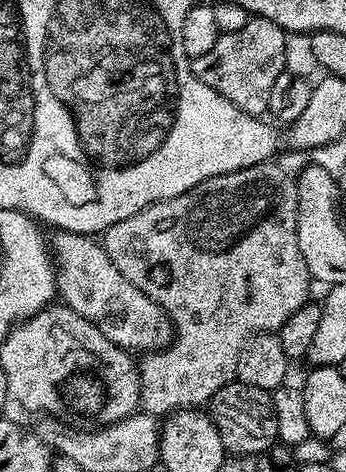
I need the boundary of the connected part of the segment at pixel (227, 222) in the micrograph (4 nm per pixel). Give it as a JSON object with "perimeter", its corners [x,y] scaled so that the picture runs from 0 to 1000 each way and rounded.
{"perimeter":[[[760,345],[731,350],[694,362],[671,362],[647,371],[624,371],[497,422],[474,422],[410,443],[393,456],[370,456],[370,464],[347,464],[347,472],[324,472],[306,492],[292,496],[289,517],[306,530],[312,549],[335,557],[347,583],[370,591],[416,625],[428,625],[457,642],[491,676],[491,686],[509,699],[509,712],[474,739],[434,744],[405,765],[399,780],[399,809],[408,811],[405,867],[413,875],[431,875],[436,883],[460,888],[509,875],[520,867],[558,867],[592,860],[636,828],[636,820],[668,814],[688,797],[688,763],[699,750],[699,737],[725,714],[749,706],[801,708],[815,686],[873,648],[899,636],[896,604],[902,589],[890,574],[890,557],[879,557],[879,540],[867,540],[867,506],[855,498],[855,472],[861,470],[861,396],[853,377],[803,345]]]}

